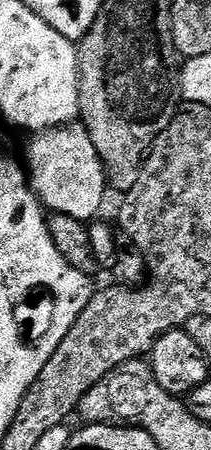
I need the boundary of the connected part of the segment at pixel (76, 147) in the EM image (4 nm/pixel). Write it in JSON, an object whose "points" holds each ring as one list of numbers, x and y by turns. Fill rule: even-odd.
{"points":[[72,122,48,128,30,138,25,164,27,168,31,167,29,183,40,204,52,213,69,214,69,218,84,222,94,221,103,208,103,195,109,192,109,185,97,146,93,146,87,129,82,123]]}

